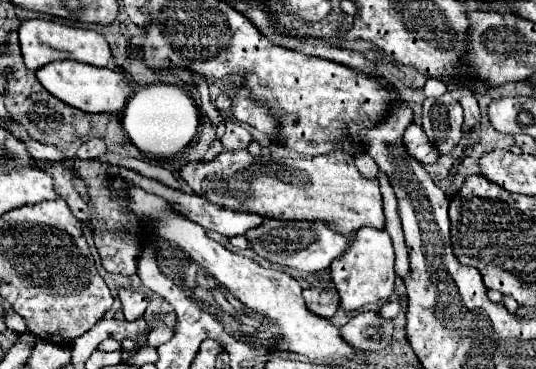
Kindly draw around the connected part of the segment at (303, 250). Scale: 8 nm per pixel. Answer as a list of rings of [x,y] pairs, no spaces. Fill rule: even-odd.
[[[267,218],[265,224],[253,228],[253,232],[247,232],[245,236],[261,258],[273,264],[291,266],[291,268],[305,270],[305,272],[327,270],[331,262],[341,258],[347,252],[349,244],[355,240],[355,232],[341,234],[329,228],[329,224],[319,222],[319,220],[305,222],[305,220],[275,220],[275,218]]]

